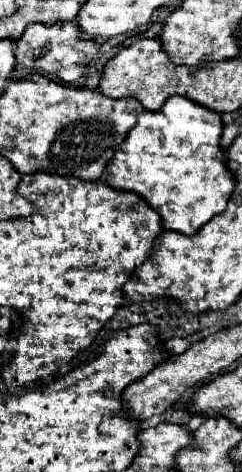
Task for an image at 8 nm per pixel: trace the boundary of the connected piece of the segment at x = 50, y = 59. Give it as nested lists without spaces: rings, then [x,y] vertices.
[[[75,21],[67,23],[53,23],[53,25],[43,25],[43,23],[33,23],[27,27],[25,35],[21,41],[17,39],[17,63],[23,63],[29,69],[41,69],[45,73],[57,75],[65,83],[75,83],[81,77],[81,65],[87,65],[95,59],[99,51],[99,43],[93,39],[83,39],[81,29]]]

